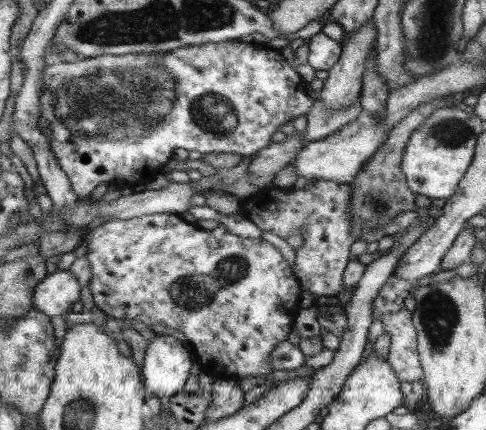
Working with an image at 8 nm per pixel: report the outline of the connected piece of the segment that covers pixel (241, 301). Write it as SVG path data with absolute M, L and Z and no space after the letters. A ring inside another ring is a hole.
M175 213L107 220L85 241L94 272L92 292L97 306L107 315L141 320L148 327L162 324L180 330L198 356L201 372L213 379L267 378L273 371L273 351L287 340L293 328L302 291L289 262L275 245L262 238L239 237L221 224L208 231ZM209 238L219 240L217 249L210 249Z

